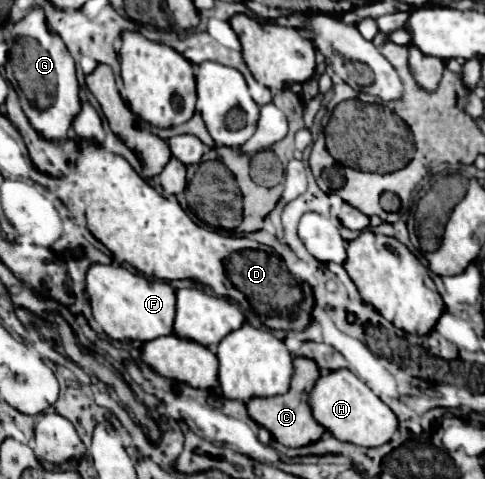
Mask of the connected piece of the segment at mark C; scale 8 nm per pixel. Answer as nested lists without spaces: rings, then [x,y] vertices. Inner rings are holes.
[[[294,357],[294,375],[292,375],[292,385],[286,395],[274,395],[266,399],[250,399],[246,403],[248,415],[262,427],[266,427],[276,441],[280,441],[286,447],[304,447],[308,443],[318,441],[326,429],[314,419],[312,409],[310,409],[310,393],[320,379],[320,369],[316,361],[308,357]]]

